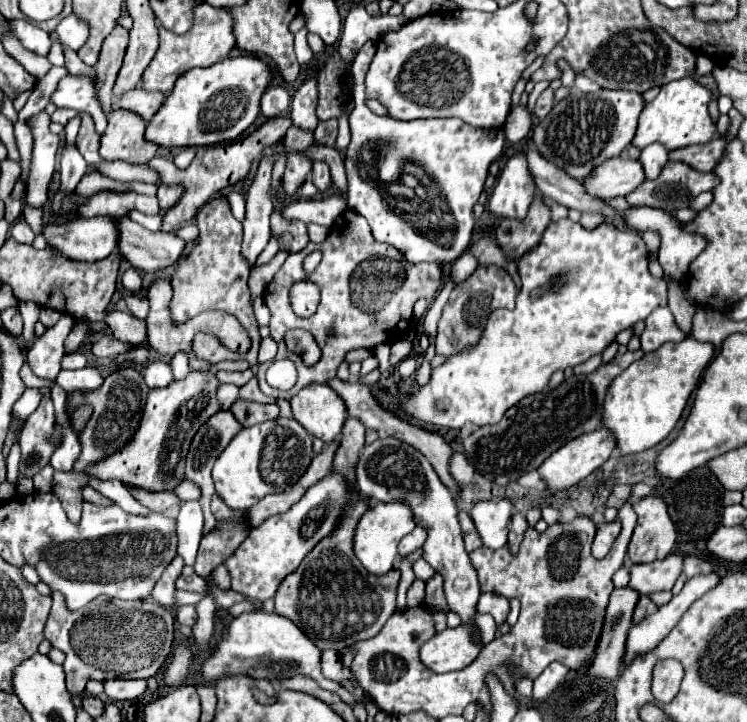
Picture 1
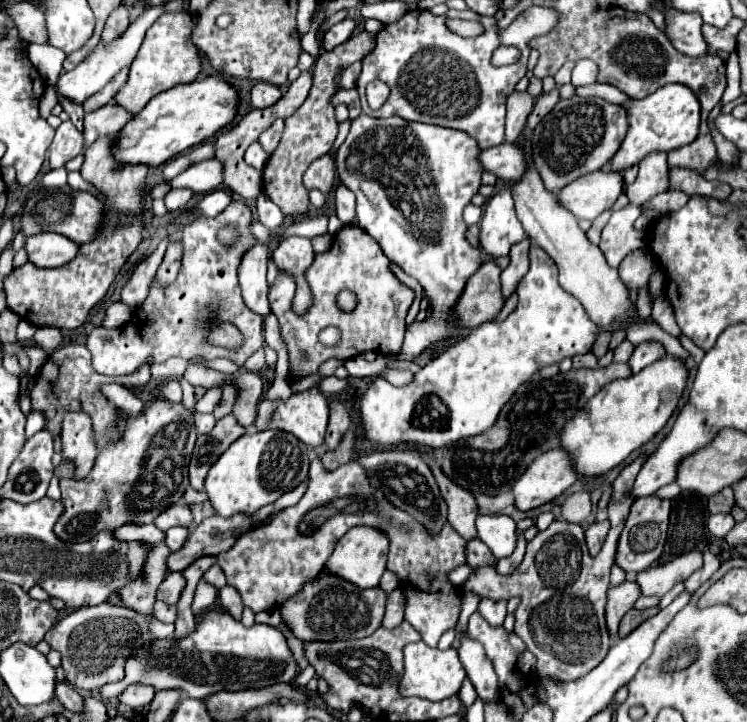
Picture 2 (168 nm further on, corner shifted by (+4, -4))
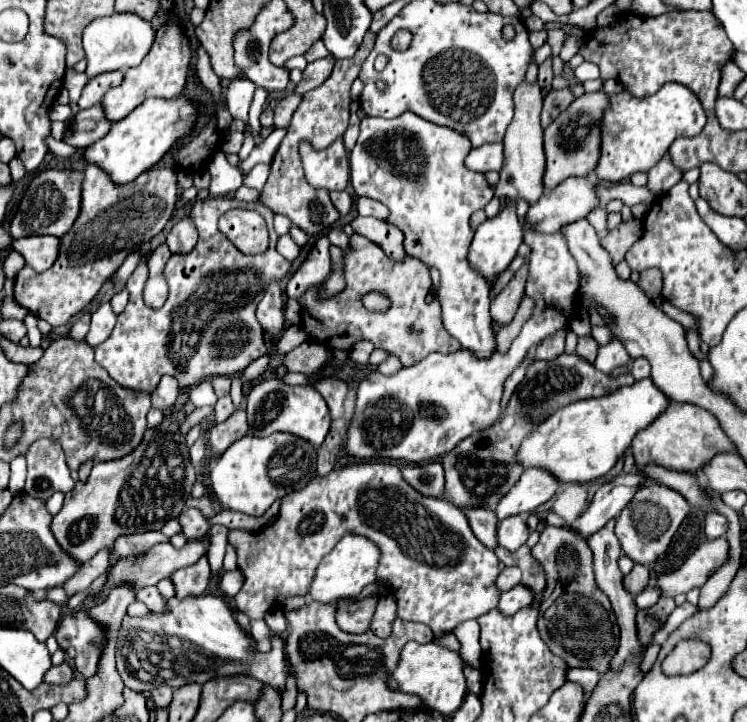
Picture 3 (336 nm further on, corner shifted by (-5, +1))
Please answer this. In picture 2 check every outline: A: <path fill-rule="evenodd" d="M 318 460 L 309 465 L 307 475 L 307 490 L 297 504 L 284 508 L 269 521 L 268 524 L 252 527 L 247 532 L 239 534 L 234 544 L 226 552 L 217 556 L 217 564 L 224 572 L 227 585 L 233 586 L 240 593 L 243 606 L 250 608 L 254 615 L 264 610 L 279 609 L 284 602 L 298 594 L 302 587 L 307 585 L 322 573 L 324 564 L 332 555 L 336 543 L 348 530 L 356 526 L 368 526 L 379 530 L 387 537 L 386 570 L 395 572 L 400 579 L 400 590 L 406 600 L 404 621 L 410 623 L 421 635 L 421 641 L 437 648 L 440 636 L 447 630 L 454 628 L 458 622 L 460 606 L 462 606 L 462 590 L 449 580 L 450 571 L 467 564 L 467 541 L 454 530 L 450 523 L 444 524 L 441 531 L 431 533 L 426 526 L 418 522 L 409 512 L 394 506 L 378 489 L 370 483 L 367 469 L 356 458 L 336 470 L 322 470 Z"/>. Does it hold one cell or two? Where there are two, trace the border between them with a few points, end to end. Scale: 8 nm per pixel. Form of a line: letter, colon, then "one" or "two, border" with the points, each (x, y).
A: one

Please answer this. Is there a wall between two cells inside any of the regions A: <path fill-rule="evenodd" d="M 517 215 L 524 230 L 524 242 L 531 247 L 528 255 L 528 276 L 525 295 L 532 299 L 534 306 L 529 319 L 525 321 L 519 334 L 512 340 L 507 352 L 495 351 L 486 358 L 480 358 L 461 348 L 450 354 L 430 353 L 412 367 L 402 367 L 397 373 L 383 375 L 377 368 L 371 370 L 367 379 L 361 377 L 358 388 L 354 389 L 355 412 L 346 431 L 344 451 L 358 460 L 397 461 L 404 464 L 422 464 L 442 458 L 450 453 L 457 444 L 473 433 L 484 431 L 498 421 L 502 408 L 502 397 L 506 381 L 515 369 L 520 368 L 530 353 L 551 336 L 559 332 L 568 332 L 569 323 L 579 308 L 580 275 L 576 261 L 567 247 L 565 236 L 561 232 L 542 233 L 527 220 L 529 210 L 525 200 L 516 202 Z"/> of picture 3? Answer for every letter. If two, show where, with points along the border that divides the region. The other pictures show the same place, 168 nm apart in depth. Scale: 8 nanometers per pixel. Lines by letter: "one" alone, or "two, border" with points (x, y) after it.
A: one

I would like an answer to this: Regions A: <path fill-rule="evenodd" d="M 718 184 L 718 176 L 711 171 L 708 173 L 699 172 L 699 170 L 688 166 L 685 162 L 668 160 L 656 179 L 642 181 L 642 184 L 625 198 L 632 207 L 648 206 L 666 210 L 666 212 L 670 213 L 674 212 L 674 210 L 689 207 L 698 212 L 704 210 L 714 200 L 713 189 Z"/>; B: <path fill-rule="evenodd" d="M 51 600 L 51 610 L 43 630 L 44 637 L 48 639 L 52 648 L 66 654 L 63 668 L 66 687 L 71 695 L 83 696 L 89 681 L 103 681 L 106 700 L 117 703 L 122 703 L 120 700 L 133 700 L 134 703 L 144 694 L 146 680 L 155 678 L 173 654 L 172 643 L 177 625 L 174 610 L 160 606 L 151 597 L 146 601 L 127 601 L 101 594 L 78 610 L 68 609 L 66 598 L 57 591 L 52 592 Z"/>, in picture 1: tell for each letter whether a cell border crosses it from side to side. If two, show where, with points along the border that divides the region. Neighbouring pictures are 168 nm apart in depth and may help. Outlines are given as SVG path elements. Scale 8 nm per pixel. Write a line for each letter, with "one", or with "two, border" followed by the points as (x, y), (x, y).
A: two, border (712, 190), (702, 191), (689, 206)
B: two, border (103, 681), (113, 678), (141, 678), (145, 681)

